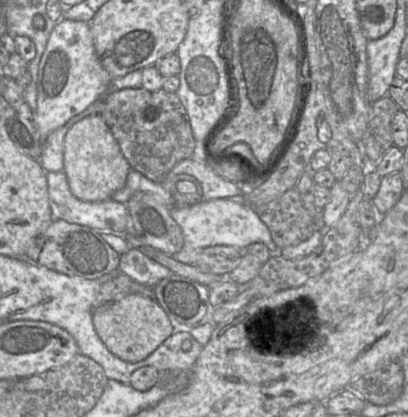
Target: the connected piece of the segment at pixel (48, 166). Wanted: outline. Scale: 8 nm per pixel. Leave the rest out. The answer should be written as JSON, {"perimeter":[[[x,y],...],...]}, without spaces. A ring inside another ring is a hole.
{"perimeter":[[[101,99],[92,103],[82,113],[72,117],[64,126],[52,131],[42,141],[40,164],[46,172],[63,171],[63,143],[69,128],[80,119],[99,114]]]}

